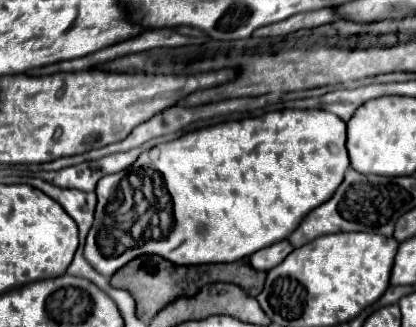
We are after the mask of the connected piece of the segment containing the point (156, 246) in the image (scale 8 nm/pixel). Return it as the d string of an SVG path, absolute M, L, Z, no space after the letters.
M284 109L284 111L272 111L266 113L266 117L252 117L252 119L242 119L242 121L228 121L228 123L218 123L214 127L190 131L170 143L160 143L154 149L144 151L140 159L126 169L124 173L114 173L102 177L96 187L98 195L98 205L96 205L96 215L94 215L94 225L86 237L86 247L84 247L84 257L86 261L104 277L112 277L128 259L134 259L138 255L154 253L160 257L166 257L168 261L176 265L202 265L202 263L232 263L242 257L248 257L256 253L262 247L268 247L272 243L278 243L286 239L298 225L300 221L318 205L328 201L342 183L344 173L348 169L348 153L346 153L346 123L340 117L334 117L334 113L318 111L318 109Z

